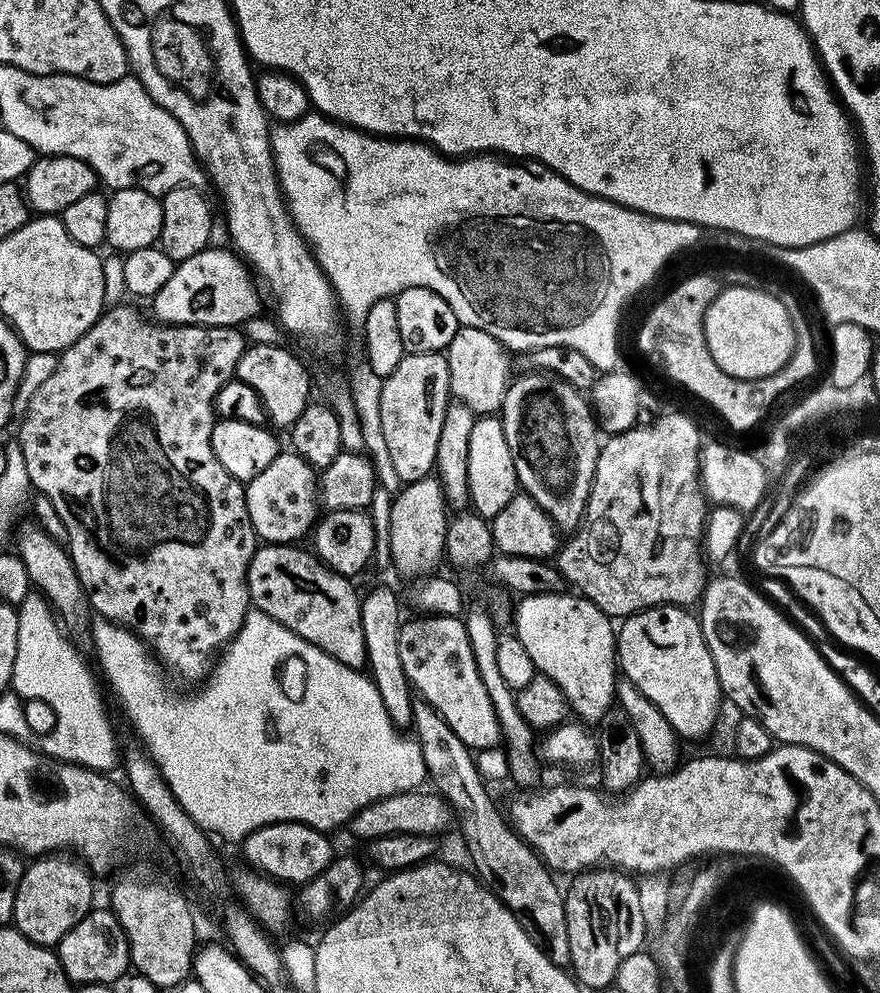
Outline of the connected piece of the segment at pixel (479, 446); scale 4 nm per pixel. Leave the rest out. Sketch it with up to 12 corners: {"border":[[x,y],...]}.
{"border":[[481,415],[466,453],[468,499],[491,518],[518,495],[503,419]]}

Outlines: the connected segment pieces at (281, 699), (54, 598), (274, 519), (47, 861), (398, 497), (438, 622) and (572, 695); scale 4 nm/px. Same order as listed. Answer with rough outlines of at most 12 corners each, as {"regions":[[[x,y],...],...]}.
{"regions":[[[249,623],[285,688],[198,696],[197,745],[154,761],[182,810],[243,842],[328,834],[429,779],[363,671]],[[32,524],[15,549],[65,627],[86,628],[87,599],[67,549]],[[280,455],[244,489],[257,537],[290,544],[318,520],[318,472]],[[64,854],[33,859],[12,924],[56,946],[92,911],[94,876]],[[440,481],[404,484],[388,512],[402,575],[435,573],[450,519]],[[460,616],[400,626],[411,687],[471,750],[501,743]],[[571,591],[525,596],[514,635],[584,722],[616,700],[617,629]]]}

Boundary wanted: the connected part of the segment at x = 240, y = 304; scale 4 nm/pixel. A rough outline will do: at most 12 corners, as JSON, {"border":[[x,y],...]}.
{"border":[[206,247],[150,300],[159,323],[235,328],[261,289],[235,251]]}

